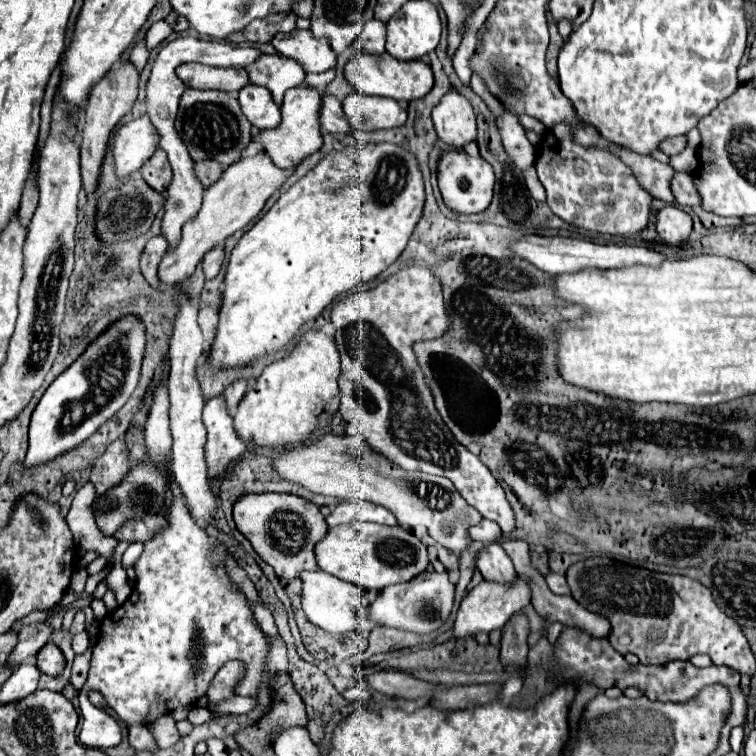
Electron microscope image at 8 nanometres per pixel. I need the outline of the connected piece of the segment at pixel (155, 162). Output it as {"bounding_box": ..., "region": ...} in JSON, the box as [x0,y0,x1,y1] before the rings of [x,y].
{"bounding_box":[140,148,172,192],"region":[[[158,148],[152,154],[152,160],[146,160],[142,164],[140,174],[156,192],[164,192],[168,188],[168,184],[172,182],[172,170],[170,170],[170,164],[168,164],[164,150]]]}

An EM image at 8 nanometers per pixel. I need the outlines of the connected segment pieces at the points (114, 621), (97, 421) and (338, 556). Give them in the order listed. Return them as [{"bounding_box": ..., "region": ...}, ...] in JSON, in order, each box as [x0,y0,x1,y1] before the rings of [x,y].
[{"bounding_box":[78,470,266,750],"region":[[[168,470],[168,488],[172,490],[172,502],[166,510],[166,526],[144,544],[144,552],[134,564],[136,582],[130,598],[116,610],[108,612],[100,622],[100,632],[96,636],[96,646],[90,660],[90,670],[86,684],[78,692],[82,710],[82,730],[80,742],[88,748],[106,750],[118,746],[122,740],[119,722],[100,708],[94,708],[88,700],[90,690],[98,690],[108,706],[132,724],[148,724],[158,716],[164,716],[180,706],[190,706],[202,694],[206,694],[210,680],[216,676],[220,666],[228,660],[240,660],[246,666],[242,680],[236,684],[235,694],[256,696],[264,660],[266,660],[266,636],[256,624],[252,610],[246,604],[244,592],[230,582],[224,568],[226,550],[218,542],[212,544],[208,534],[190,516],[182,492]]]},{"bounding_box":[24,316,144,468],"region":[[[126,316],[112,324],[100,338],[96,338],[86,352],[50,384],[32,412],[30,448],[24,462],[26,468],[44,464],[58,454],[72,450],[90,438],[126,404],[138,384],[144,344],[144,324],[134,316]]]},{"bounding_box":[314,522,428,590],"region":[[[352,522],[352,524],[340,524],[336,528],[330,528],[324,540],[316,544],[314,554],[320,570],[338,576],[340,580],[354,582],[362,590],[382,590],[384,586],[408,582],[420,572],[428,568],[428,552],[426,546],[406,528],[395,525],[385,525],[376,534],[364,534],[358,532],[365,522]]]}]

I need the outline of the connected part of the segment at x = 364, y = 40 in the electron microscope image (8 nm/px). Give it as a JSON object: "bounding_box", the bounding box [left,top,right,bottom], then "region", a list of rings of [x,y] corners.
{"bounding_box":[354,18,386,54],"region":[[[372,18],[368,24],[364,24],[362,34],[354,40],[354,48],[358,52],[368,52],[368,54],[382,54],[386,44],[386,24]]]}

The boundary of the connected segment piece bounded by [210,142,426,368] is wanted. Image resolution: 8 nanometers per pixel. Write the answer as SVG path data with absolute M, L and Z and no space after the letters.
M356 144L356 146L348 146L340 152L332 152L328 156L324 156L304 178L300 178L288 192L284 192L276 204L240 238L240 242L236 244L236 248L232 250L230 256L230 264L226 270L226 278L224 278L224 292L222 292L222 310L220 310L220 324L218 324L218 332L216 338L212 342L212 350L210 350L210 358L212 358L212 366L214 368L232 368L238 364L248 364L264 354L276 352L280 348L284 348L294 334L298 332L298 328L308 322L314 320L328 304L334 302L334 298L340 298L346 292L354 292L358 284L364 284L366 280L370 282L372 278L376 278L382 270L386 270L406 248L408 238L414 230L414 226L418 224L420 216L422 216L422 208L424 208L424 200L426 200L426 192L424 192L424 180L422 180L422 172L418 166L416 156L412 156L412 152L396 146L396 144Z

